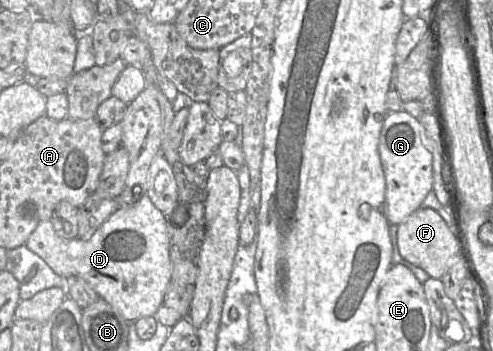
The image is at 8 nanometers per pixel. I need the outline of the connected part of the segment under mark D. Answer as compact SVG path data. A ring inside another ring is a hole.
M147 195L142 196L132 207L118 207L88 240L63 239L56 234L50 221L42 221L25 245L59 276L65 278L76 276L84 279L100 298L109 303L128 322L135 322L142 317L154 317L171 282L169 237L165 214L154 206Z

